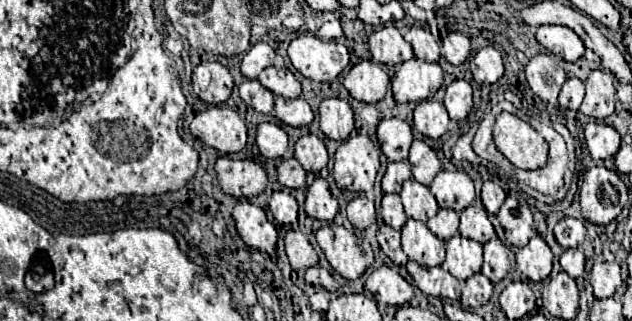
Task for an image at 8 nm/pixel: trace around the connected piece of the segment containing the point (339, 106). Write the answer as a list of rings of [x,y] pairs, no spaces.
[[[329,97],[319,105],[321,113],[321,131],[335,141],[345,141],[355,127],[353,109],[345,99]]]

